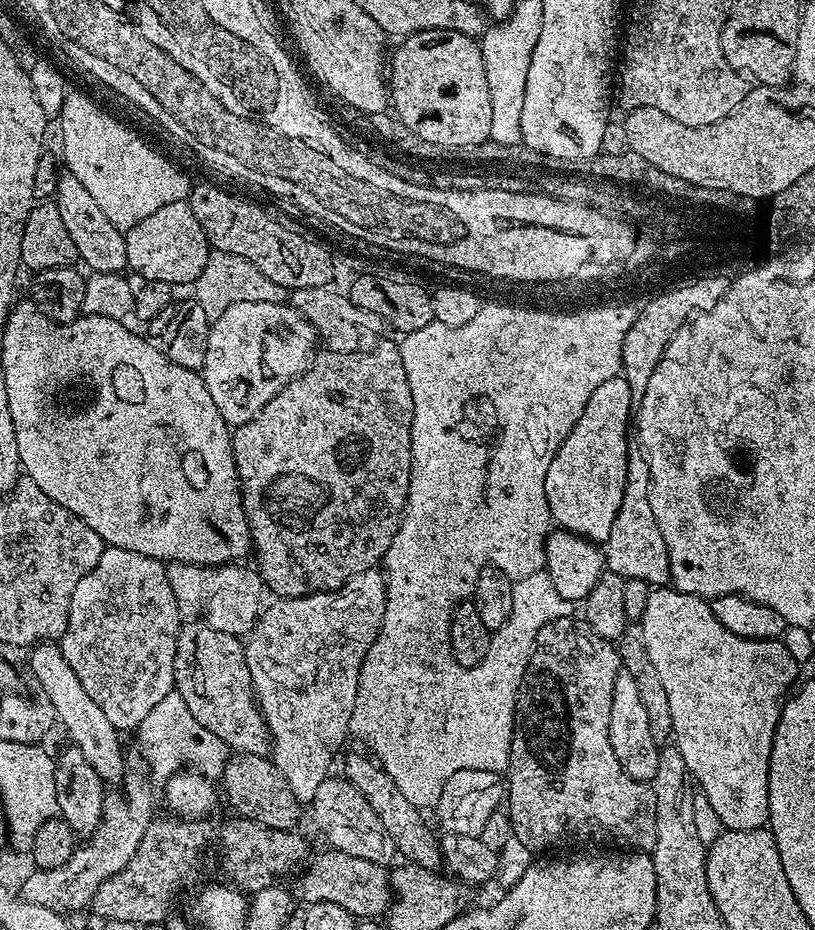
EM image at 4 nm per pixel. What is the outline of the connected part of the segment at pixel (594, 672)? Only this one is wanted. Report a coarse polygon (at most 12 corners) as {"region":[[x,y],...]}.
{"region":[[538,632],[506,769],[515,843],[652,853],[610,746],[617,645]]}

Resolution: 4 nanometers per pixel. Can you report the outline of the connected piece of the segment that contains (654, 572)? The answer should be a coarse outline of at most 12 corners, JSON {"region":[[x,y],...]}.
{"region":[[629,451],[626,494],[606,548],[625,581],[672,575],[650,506],[650,466]]}

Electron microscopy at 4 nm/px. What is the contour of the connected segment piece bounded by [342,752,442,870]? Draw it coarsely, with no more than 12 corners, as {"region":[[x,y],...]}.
{"region":[[352,752],[343,779],[370,802],[386,834],[413,864],[439,869],[437,833],[394,778]]}

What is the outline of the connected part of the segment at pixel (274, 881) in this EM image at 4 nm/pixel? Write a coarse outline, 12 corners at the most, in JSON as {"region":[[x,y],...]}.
{"region":[[222,825],[231,883],[253,894],[310,860],[296,830]]}

